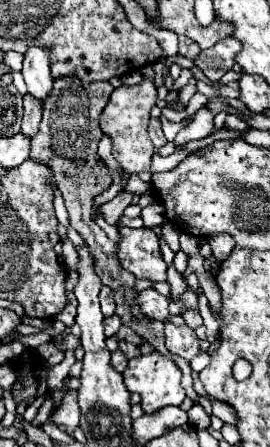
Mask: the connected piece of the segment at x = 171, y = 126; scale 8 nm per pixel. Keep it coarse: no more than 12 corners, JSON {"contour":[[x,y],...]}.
{"contour":[[187,116],[179,123],[160,120],[165,138],[173,142],[176,134],[190,123]]}

